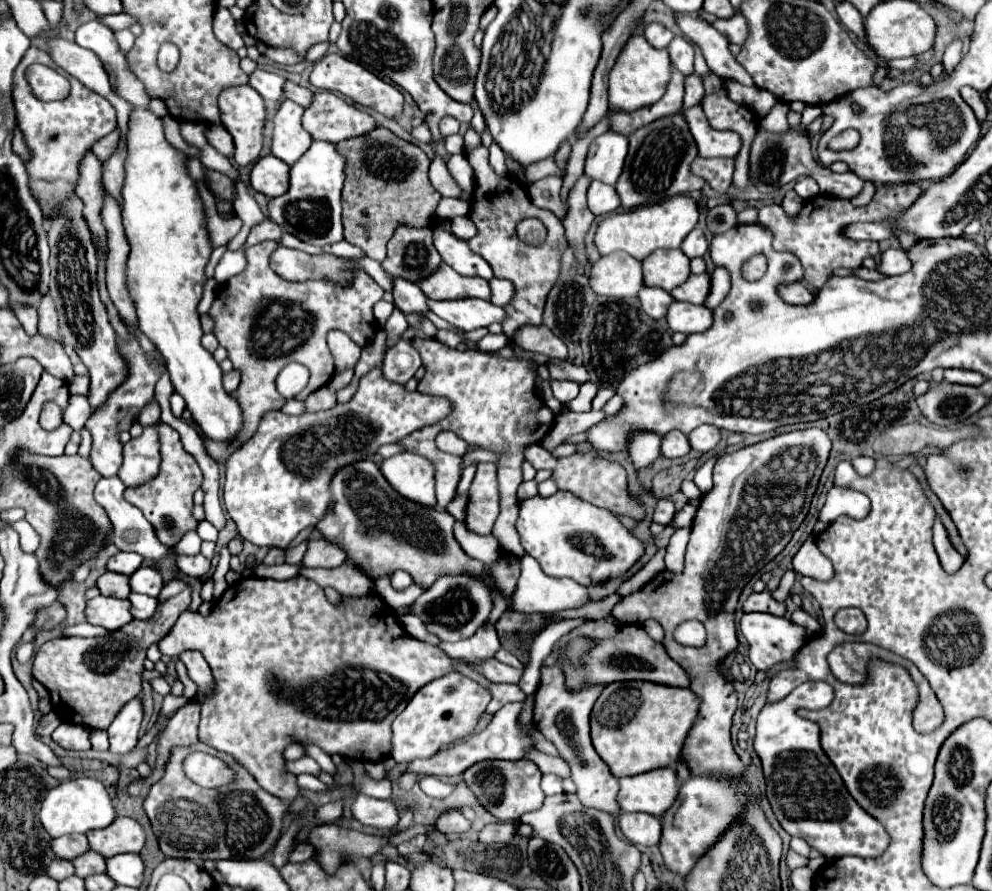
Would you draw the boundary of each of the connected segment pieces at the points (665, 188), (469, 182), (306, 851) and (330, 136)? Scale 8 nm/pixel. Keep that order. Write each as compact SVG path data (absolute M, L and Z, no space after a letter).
M683 115L663 117L653 125L635 131L629 137L629 153L625 159L625 167L615 185L621 199L621 207L633 209L671 199L675 195L701 191L705 181L689 171L689 165L695 157L697 157L697 145L689 133Z
M451 155L451 159L447 161L447 169L449 169L453 181L457 183L457 187L463 191L457 199L471 205L475 185L473 185L473 169L471 169L467 157L465 155Z
M301 843L295 847L289 856L289 862L299 863L311 858L315 853L313 846L309 843Z
M315 89L311 105L303 113L303 129L315 141L343 141L359 137L375 127L369 113L349 105L333 91Z

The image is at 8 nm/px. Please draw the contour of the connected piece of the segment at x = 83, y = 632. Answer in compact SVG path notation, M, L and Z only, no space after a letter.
M79 623L79 625L71 625L71 627L63 627L63 635L81 635L81 637L99 637L105 635L109 631L101 629L101 627L93 627L89 623Z

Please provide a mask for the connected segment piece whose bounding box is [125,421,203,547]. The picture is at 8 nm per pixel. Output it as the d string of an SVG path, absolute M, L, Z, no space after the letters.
M157 421L155 429L159 435L159 453L161 453L159 473L145 485L125 489L125 501L143 511L145 519L153 525L157 539L163 545L175 547L187 531L195 531L199 525L199 521L193 517L191 511L193 511L193 493L201 487L203 475L197 461L183 449L179 433L175 429L171 429L163 421Z

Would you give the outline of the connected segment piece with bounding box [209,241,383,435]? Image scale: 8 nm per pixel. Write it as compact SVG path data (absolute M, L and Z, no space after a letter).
M269 241L268 245L259 243L247 251L247 271L231 277L227 285L223 285L223 299L215 299L209 309L209 317L215 323L213 335L217 337L219 345L227 349L229 361L241 375L237 391L231 395L243 409L243 433L247 435L257 431L257 425L265 413L277 411L287 403L287 399L275 387L275 377L287 363L295 361L311 371L309 385L295 397L299 401L305 401L309 393L317 391L333 377L333 357L327 351L325 341L331 329L347 333L361 349L373 343L377 323L371 309L383 297L383 289L365 271L357 271L355 281L349 287L337 285L329 279L309 279L301 283L287 281L269 267L269 255L275 247L278 244Z

